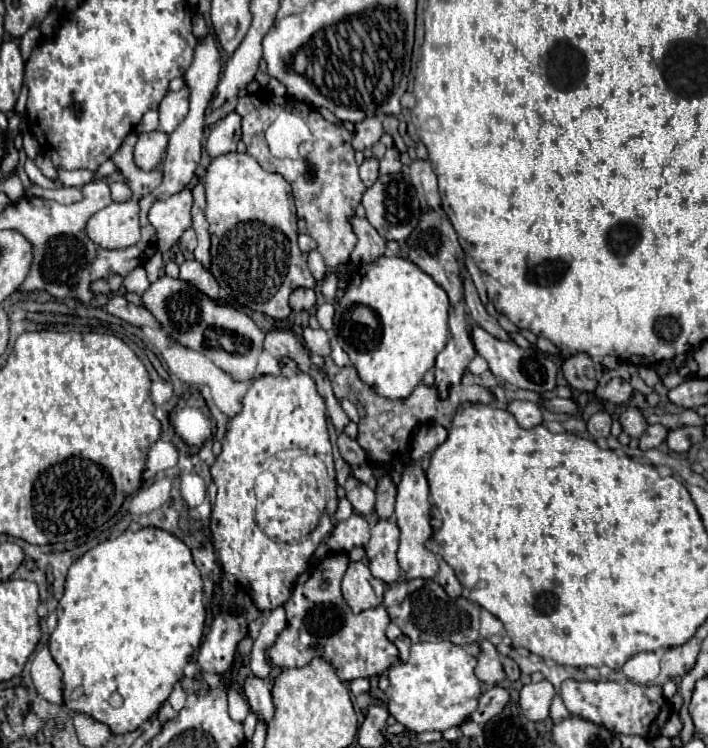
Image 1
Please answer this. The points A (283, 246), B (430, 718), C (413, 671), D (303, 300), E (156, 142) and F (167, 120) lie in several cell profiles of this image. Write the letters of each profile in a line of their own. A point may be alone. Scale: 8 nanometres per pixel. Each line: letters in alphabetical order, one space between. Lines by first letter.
A
B C
D
E
F

